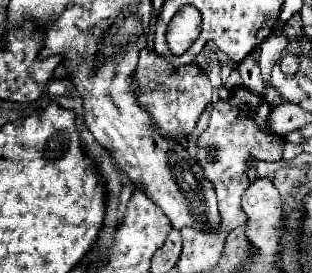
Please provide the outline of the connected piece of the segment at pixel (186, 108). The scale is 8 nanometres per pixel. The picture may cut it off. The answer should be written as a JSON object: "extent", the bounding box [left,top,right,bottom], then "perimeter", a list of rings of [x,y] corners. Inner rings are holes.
{"extent":[134,49,214,139],"perimeter":[[[152,49],[140,51],[134,79],[140,85],[138,101],[152,115],[154,127],[158,127],[158,131],[170,139],[184,139],[196,127],[196,121],[206,105],[210,105],[214,91],[208,75],[198,65],[190,63],[182,67],[172,67],[164,57],[152,53]]]}

